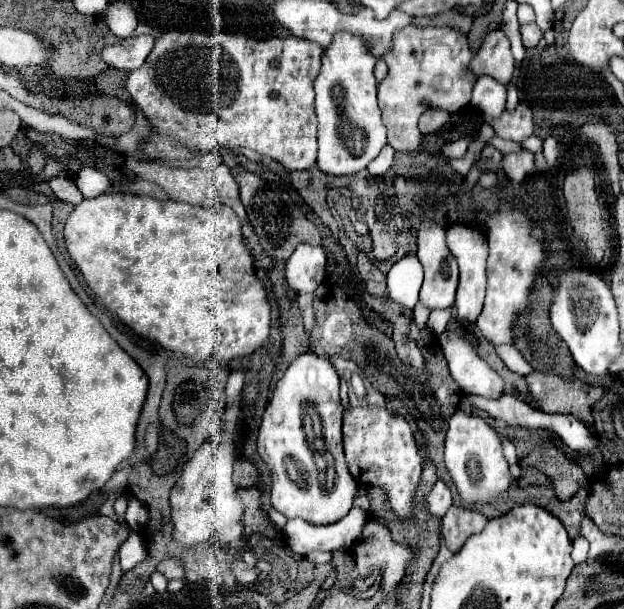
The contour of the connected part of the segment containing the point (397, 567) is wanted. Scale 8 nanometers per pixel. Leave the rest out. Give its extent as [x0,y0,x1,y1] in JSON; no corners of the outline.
[353,519,413,593]

